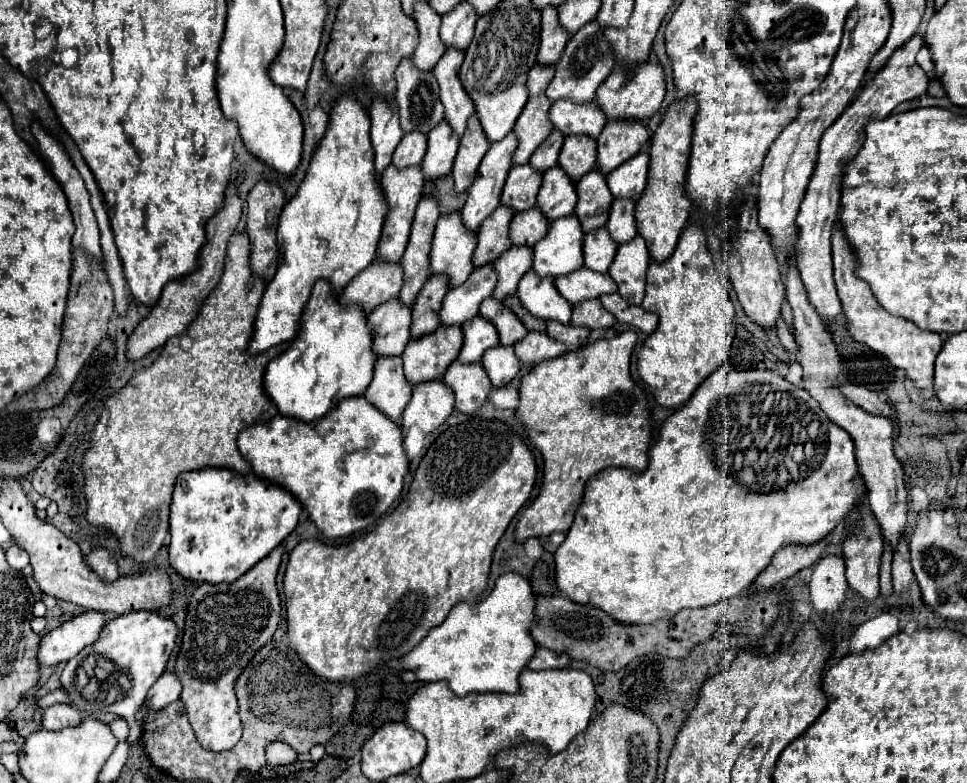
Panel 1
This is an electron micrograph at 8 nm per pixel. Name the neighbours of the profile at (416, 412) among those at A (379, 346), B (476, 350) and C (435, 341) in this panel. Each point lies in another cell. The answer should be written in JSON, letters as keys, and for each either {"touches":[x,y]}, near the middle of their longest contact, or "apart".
{"A":"apart","B":"apart","C":{"touches":[426,382]}}

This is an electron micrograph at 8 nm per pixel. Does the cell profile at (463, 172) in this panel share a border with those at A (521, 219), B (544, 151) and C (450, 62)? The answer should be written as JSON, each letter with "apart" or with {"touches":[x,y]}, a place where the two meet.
{"A":"apart","B":"apart","C":{"touches":[466,125]}}

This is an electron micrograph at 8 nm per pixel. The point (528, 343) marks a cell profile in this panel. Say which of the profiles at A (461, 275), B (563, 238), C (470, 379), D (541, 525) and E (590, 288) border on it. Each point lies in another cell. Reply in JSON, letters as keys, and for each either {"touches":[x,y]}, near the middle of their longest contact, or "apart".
{"A":"apart","B":"apart","C":"apart","D":{"touches":[550,358]},"E":"apart"}

